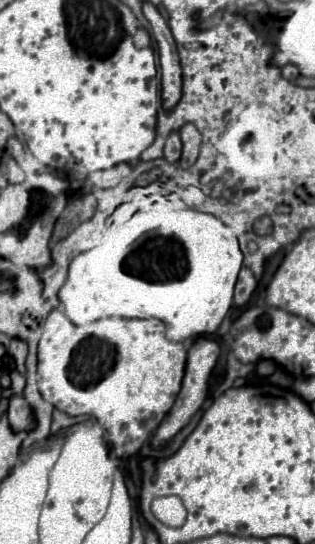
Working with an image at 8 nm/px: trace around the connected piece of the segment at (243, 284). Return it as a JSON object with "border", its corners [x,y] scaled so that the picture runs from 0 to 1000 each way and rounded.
{"border":[[[768,491],[762,506],[756,506],[756,520],[749,520],[749,535],[743,535],[743,557],[749,561],[775,561],[787,557],[787,550],[800,546],[800,539],[813,535],[819,517],[806,509],[806,502],[787,491]]]}

